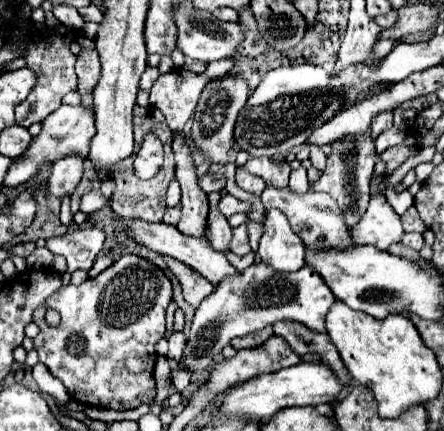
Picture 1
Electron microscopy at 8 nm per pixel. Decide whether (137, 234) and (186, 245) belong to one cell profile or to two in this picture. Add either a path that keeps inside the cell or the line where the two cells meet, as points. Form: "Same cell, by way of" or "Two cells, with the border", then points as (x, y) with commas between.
Same cell, by way of (161, 247)

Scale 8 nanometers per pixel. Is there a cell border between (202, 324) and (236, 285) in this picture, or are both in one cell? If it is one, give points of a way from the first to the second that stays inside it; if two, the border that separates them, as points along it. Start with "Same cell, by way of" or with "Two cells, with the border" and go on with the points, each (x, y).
Same cell, by way of (223, 294)

